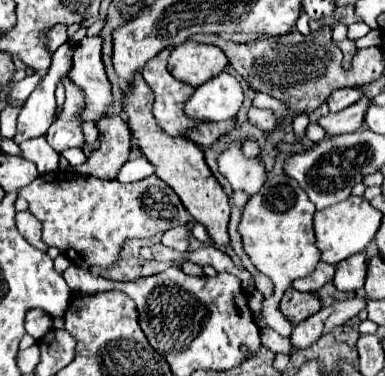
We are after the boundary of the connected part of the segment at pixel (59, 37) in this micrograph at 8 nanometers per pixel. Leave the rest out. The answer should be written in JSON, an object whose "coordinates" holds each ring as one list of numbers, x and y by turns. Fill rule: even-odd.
{"coordinates":[[56,25,48,31,48,47,50,53,54,53,62,43,66,43,66,27,64,25]]}

